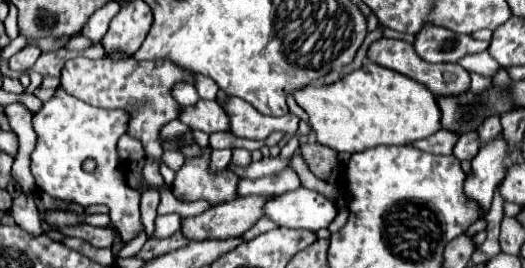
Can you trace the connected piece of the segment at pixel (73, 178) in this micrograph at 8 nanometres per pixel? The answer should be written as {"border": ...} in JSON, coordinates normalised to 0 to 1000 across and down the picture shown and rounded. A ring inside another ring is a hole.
{"border":[[[116,321],[105,336],[101,366],[78,396],[74,418],[63,425],[63,478],[70,500],[67,560],[59,567],[59,649],[67,664],[67,687],[74,709],[90,716],[101,739],[112,739],[128,761],[150,761],[158,776],[173,761],[204,761],[211,776],[211,828],[227,858],[234,903],[242,910],[253,896],[269,858],[269,791],[265,791],[265,746],[269,724],[242,694],[238,679],[238,612],[230,604],[223,575],[223,522],[242,493],[246,478],[246,425],[238,410],[196,410],[166,396],[162,381],[143,373],[135,351],[128,351]],[[166,590],[177,590],[185,604],[177,642],[158,634],[158,604]]]}

